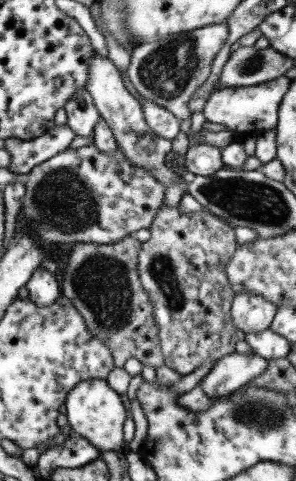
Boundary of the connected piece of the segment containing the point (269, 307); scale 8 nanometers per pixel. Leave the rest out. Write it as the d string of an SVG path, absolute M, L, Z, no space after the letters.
M243 291L235 294L230 308L232 325L247 332L263 332L270 328L278 309L261 295Z

